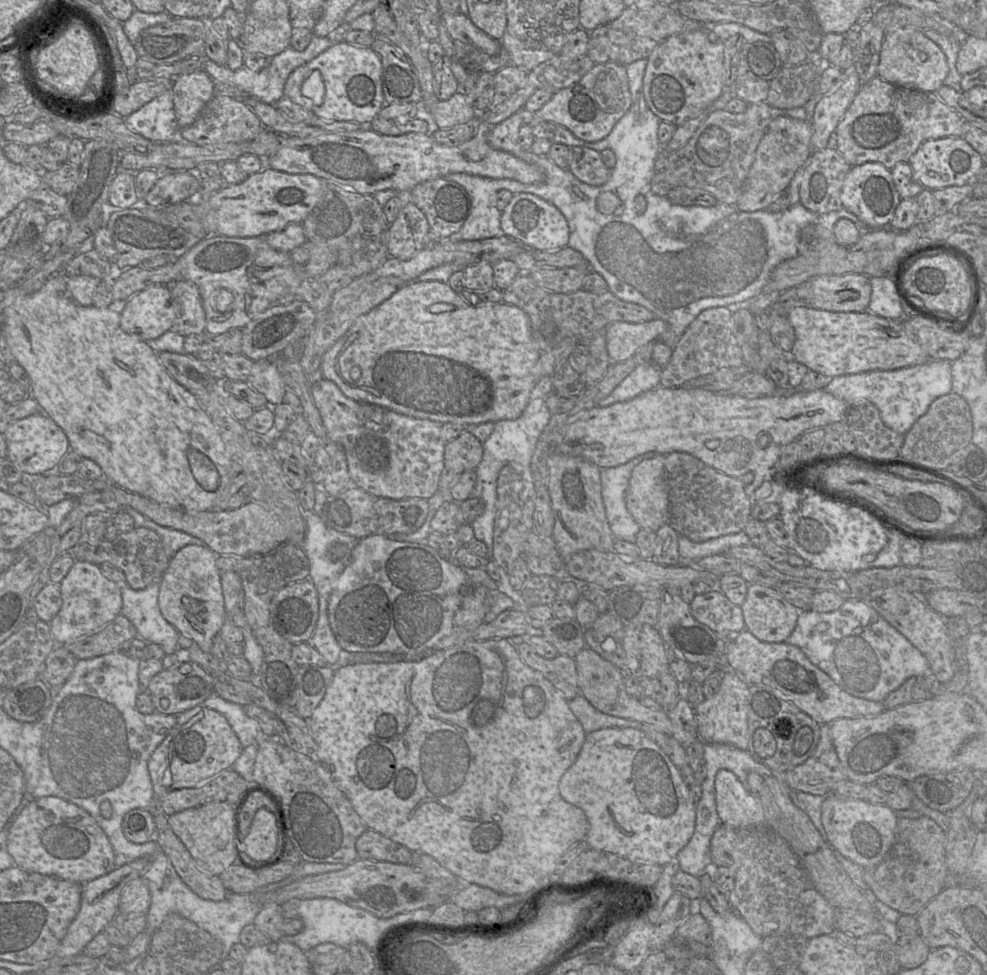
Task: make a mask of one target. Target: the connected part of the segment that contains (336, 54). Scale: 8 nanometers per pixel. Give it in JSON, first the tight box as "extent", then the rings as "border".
{"extent":[284,42,389,125],"border":[[[345,42],[333,44],[310,62],[295,69],[286,81],[284,96],[325,121],[368,125],[389,104],[383,92],[381,59],[370,47]]]}

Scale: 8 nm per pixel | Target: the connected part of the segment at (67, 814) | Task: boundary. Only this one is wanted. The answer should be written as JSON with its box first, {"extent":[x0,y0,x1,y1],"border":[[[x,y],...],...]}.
{"extent":[7,796,116,884],"border":[[[55,796],[24,805],[9,824],[7,849],[16,866],[84,884],[116,868],[113,847],[96,820],[84,809]]]}

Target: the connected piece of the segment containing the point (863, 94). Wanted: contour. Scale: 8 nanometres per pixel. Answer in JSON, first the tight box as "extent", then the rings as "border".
{"extent":[834,76,965,170],"border":[[[877,76],[861,86],[839,121],[834,131],[836,150],[851,167],[876,162],[891,170],[899,162],[908,162],[927,140],[963,137],[965,122],[936,92],[906,89]]]}

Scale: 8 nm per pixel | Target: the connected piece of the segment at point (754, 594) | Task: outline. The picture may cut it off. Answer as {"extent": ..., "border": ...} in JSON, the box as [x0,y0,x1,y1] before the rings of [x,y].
{"extent":[741,583,801,642],"border":[[[758,583],[748,584],[747,595],[741,605],[746,629],[764,642],[786,642],[797,624],[801,610],[792,605],[775,588]]]}

